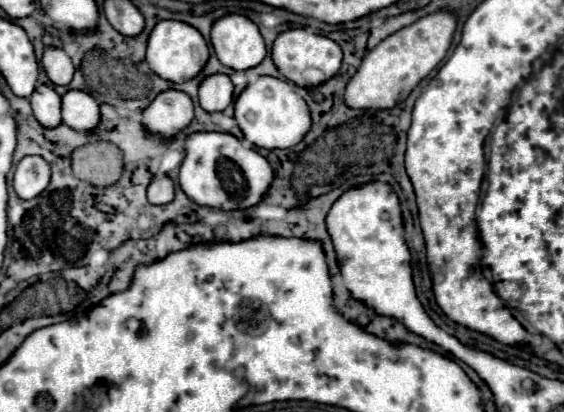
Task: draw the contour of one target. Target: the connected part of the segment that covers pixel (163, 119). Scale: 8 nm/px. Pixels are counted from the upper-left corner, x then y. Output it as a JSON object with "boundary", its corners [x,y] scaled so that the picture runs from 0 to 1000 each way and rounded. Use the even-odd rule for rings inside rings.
{"boundary":[[[323,221],[284,226],[252,274],[252,303],[266,328],[305,337],[316,318],[330,313],[344,289],[340,245]]]}

